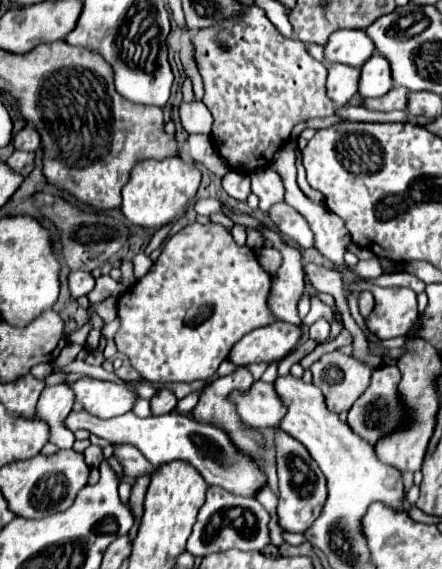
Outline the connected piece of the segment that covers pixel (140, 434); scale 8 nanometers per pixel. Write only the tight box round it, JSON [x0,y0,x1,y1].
[65,412,267,498]

